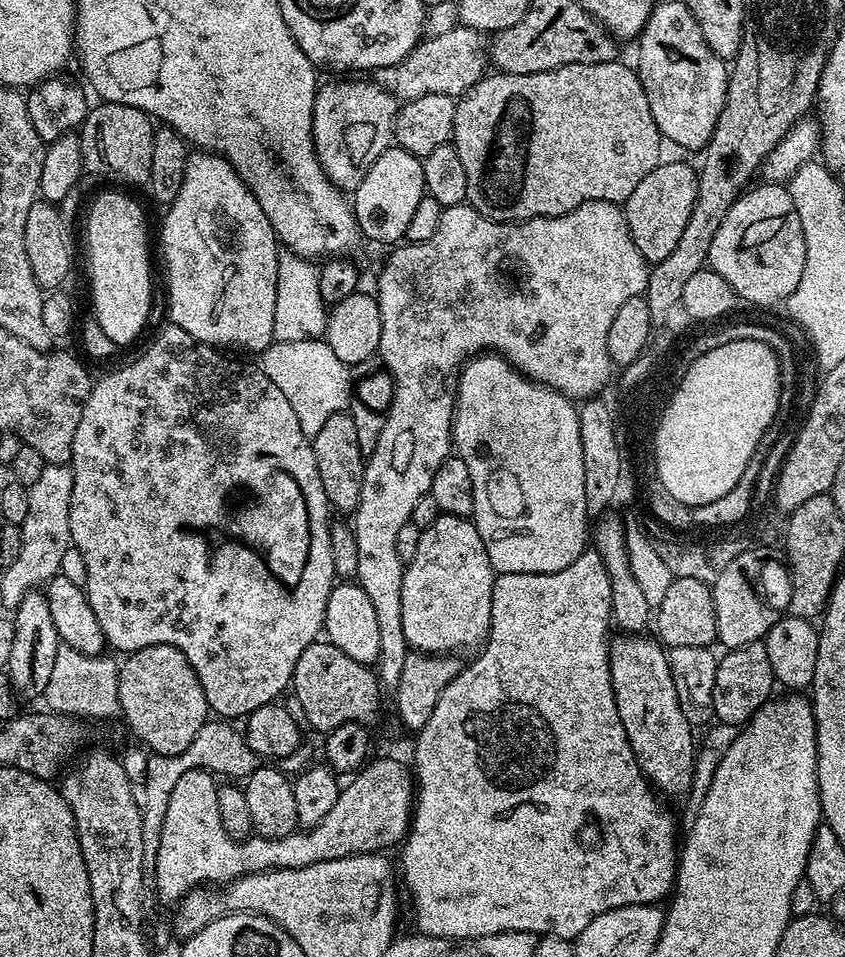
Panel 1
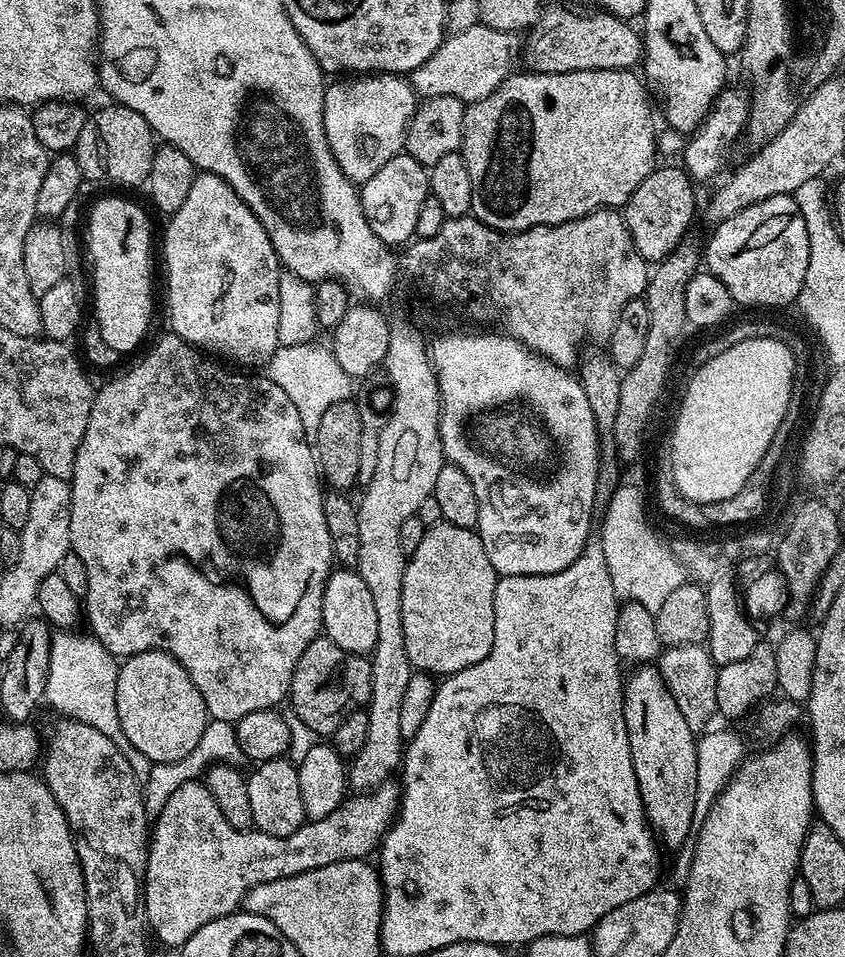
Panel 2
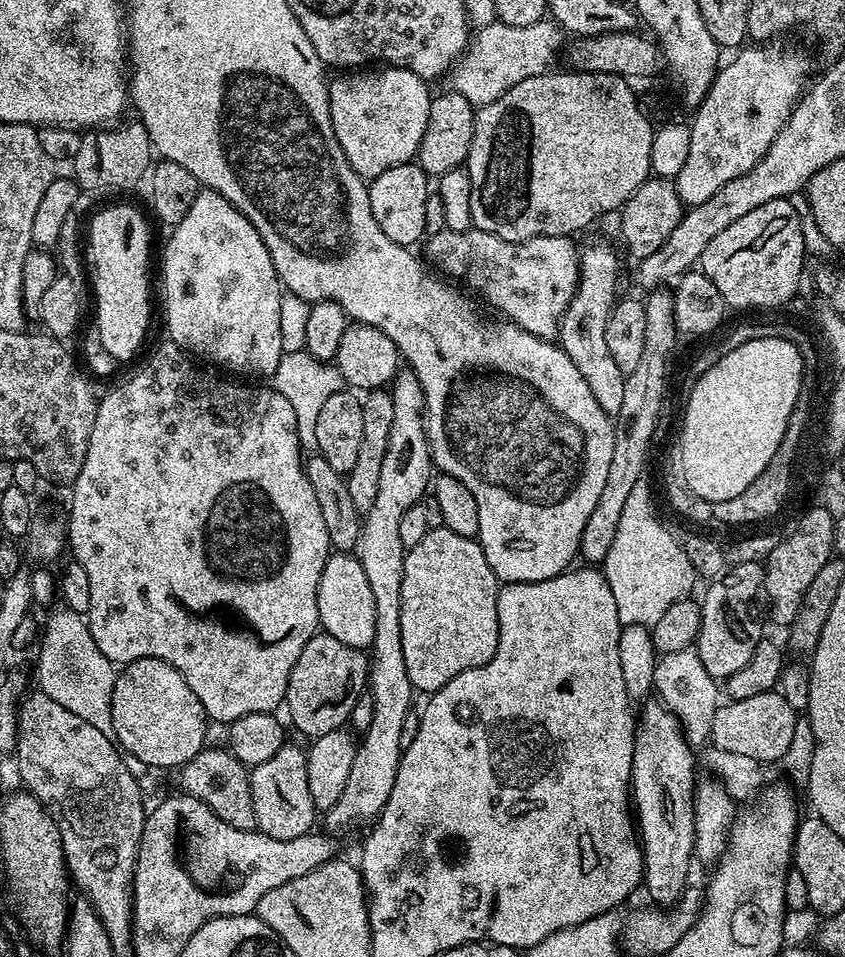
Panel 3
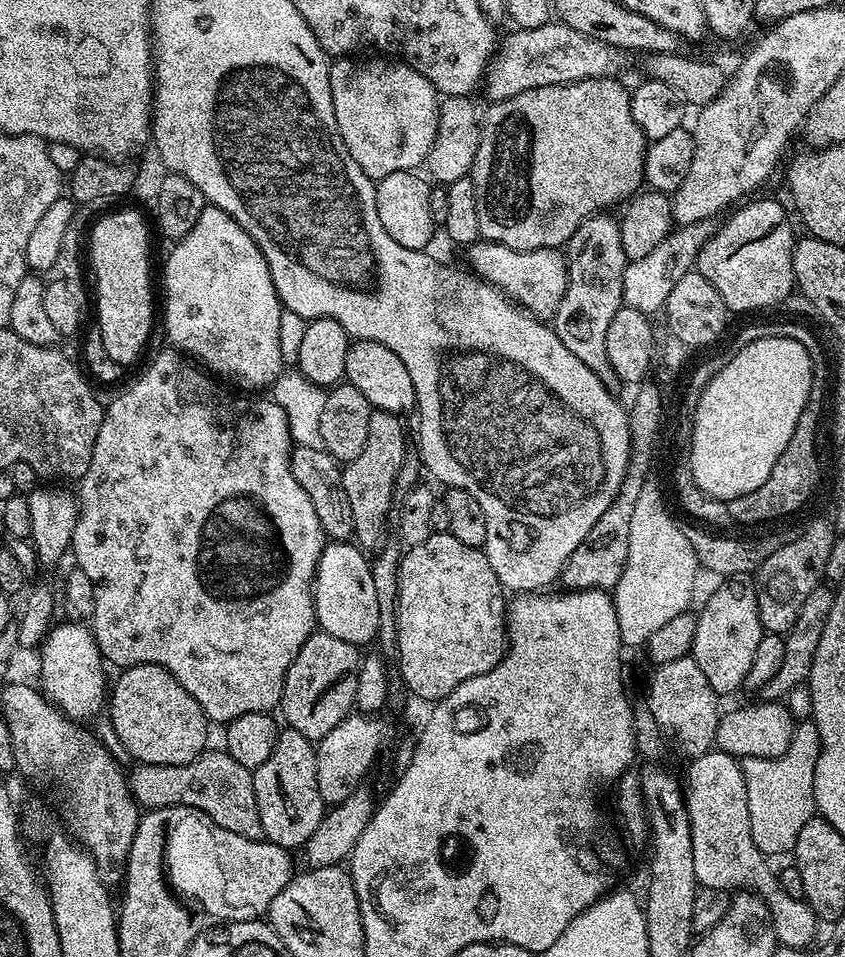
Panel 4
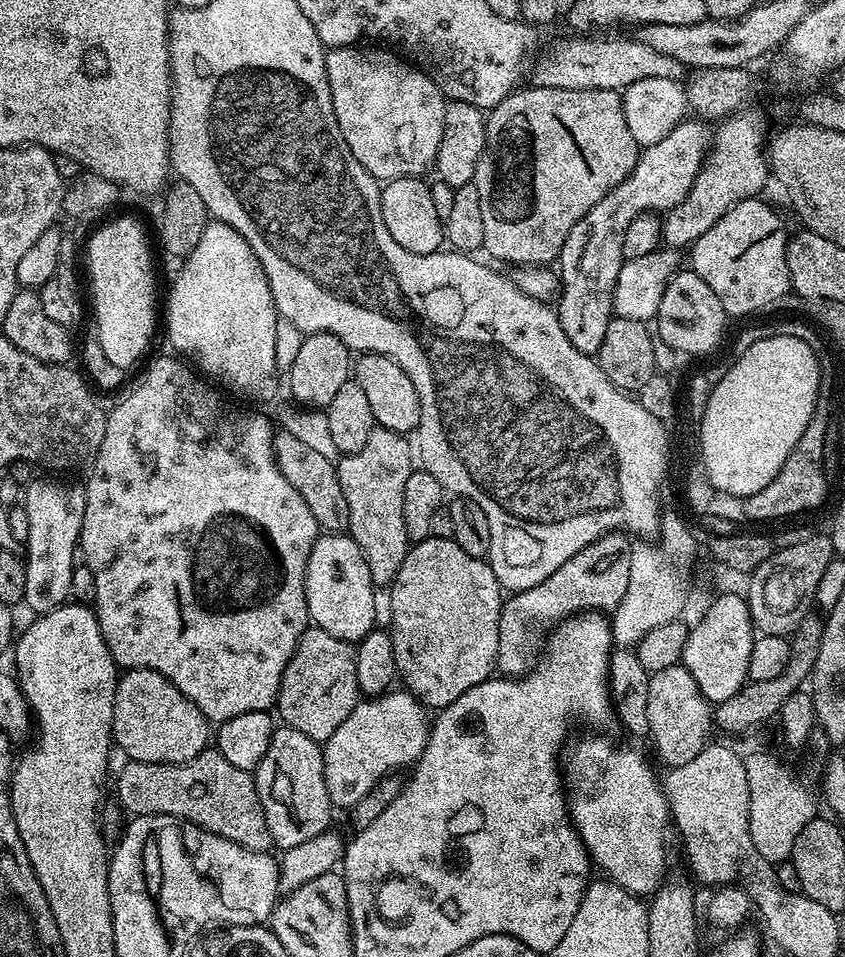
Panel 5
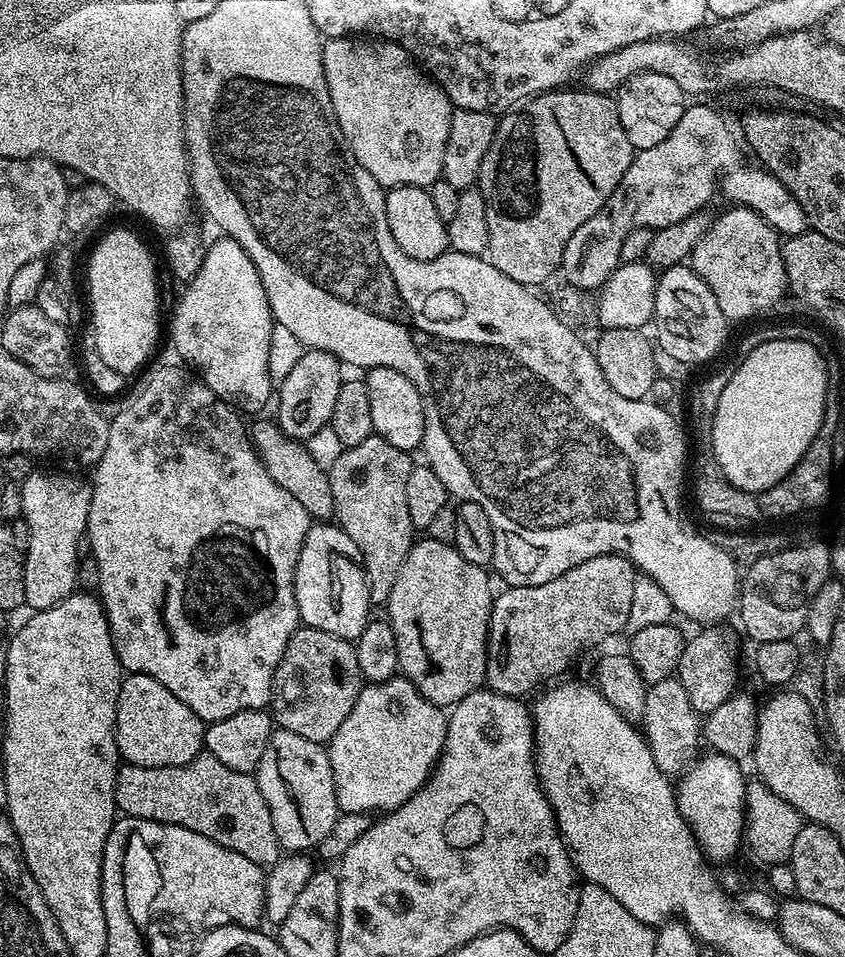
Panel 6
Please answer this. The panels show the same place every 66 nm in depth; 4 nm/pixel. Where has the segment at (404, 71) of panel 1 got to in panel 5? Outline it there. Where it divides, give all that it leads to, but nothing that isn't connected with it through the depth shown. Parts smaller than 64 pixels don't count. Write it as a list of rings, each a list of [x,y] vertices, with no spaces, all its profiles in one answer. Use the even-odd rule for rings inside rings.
[[[580,36],[574,38],[576,39],[560,40],[557,44],[550,45],[548,52],[542,53],[537,60],[535,57],[530,70],[530,80],[532,76],[531,83],[535,87],[562,90],[623,90],[644,78],[668,78],[679,82],[685,79],[686,69],[683,64],[679,64],[666,54],[658,54],[658,50],[650,50],[650,46],[643,44],[639,38],[632,40],[584,40],[588,38]]]

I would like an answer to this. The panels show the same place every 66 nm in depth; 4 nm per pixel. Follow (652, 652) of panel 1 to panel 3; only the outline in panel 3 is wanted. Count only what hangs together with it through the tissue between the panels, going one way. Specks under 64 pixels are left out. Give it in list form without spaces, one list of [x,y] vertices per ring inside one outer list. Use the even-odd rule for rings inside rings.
[[[649,698],[643,703],[635,717],[635,724],[630,800],[634,805],[638,839],[644,849],[642,884],[645,889],[648,887],[653,905],[672,906],[689,886],[688,871],[694,863],[695,794],[698,783],[696,760],[692,757],[694,749],[684,737],[678,718],[659,699]]]

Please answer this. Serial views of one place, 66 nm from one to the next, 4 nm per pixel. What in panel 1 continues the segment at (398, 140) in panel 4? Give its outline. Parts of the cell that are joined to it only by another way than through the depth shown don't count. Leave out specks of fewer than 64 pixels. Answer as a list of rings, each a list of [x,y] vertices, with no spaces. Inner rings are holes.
[[[336,79],[340,80],[333,84],[321,83],[317,87],[312,133],[322,170],[337,188],[352,194],[362,182],[362,178],[366,178],[366,170],[374,166],[374,162],[387,148],[393,147],[398,101],[371,79]]]

